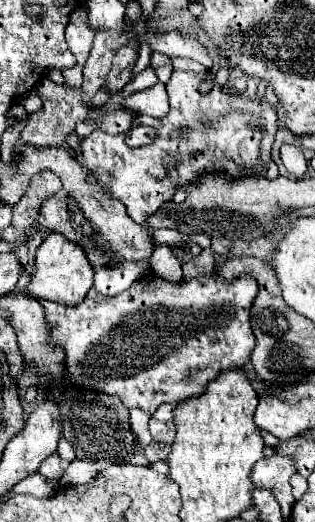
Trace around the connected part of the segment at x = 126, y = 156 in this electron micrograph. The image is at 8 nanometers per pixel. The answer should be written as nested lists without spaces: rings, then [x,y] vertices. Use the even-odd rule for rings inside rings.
[[[233,108],[229,114],[205,126],[205,130],[193,130],[189,126],[167,130],[167,124],[163,124],[155,128],[155,142],[143,148],[129,148],[125,144],[125,134],[91,132],[81,140],[79,162],[95,176],[97,184],[111,194],[111,198],[125,204],[127,214],[137,224],[143,224],[145,218],[159,208],[159,204],[173,198],[177,186],[185,188],[205,170],[223,170],[231,178],[265,172],[271,158],[269,154],[261,156],[261,134],[251,126],[249,112]]]

